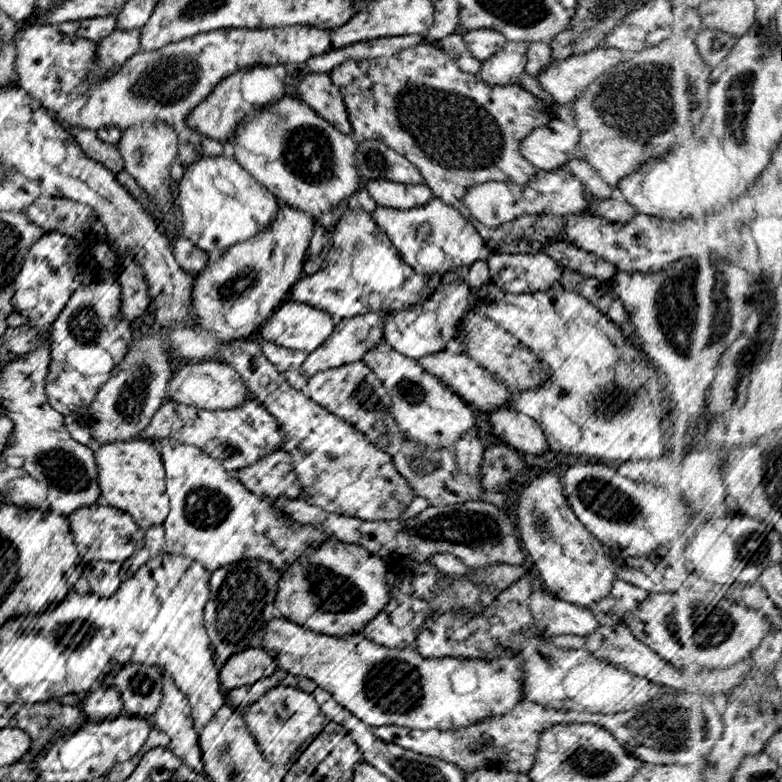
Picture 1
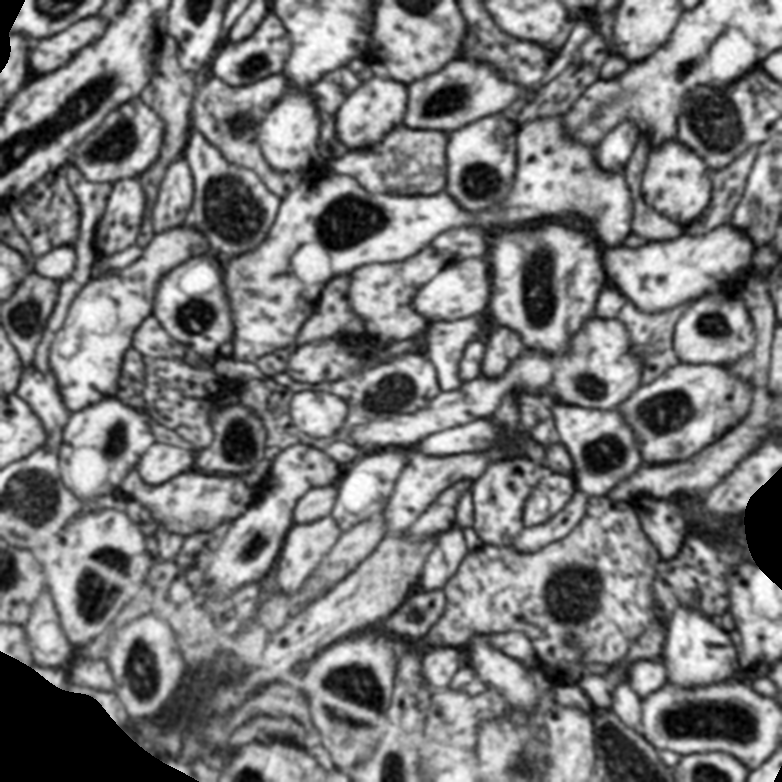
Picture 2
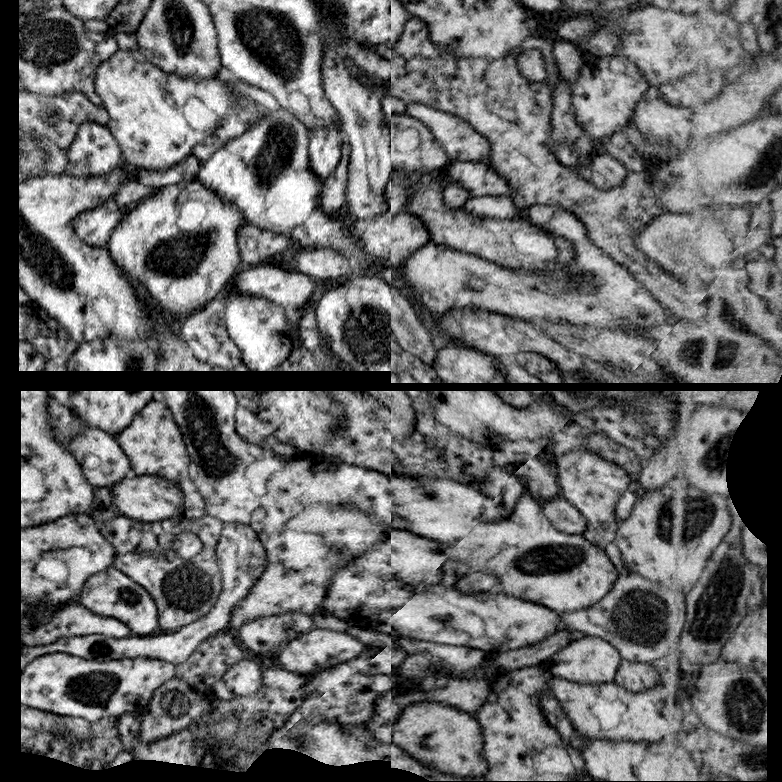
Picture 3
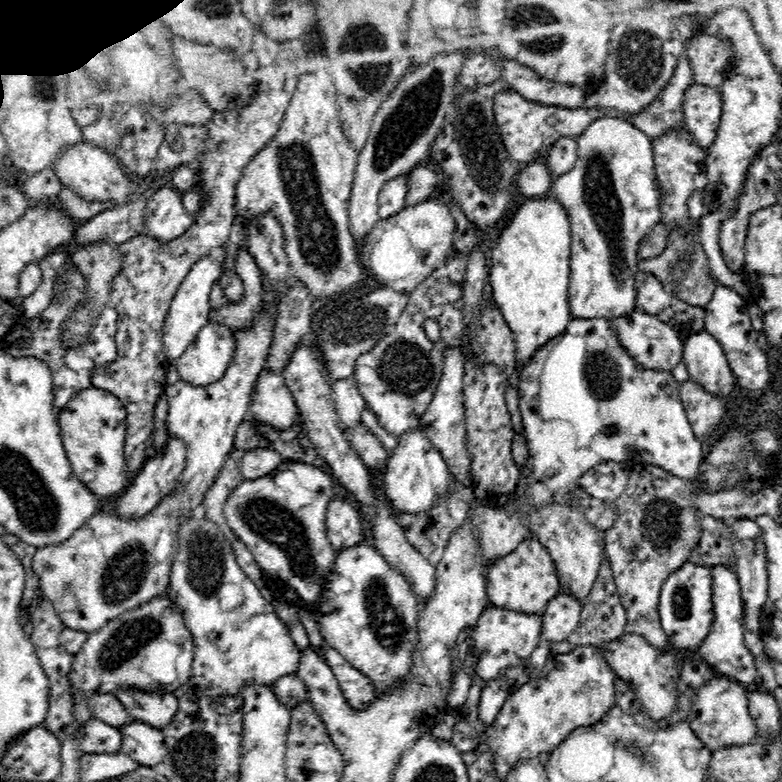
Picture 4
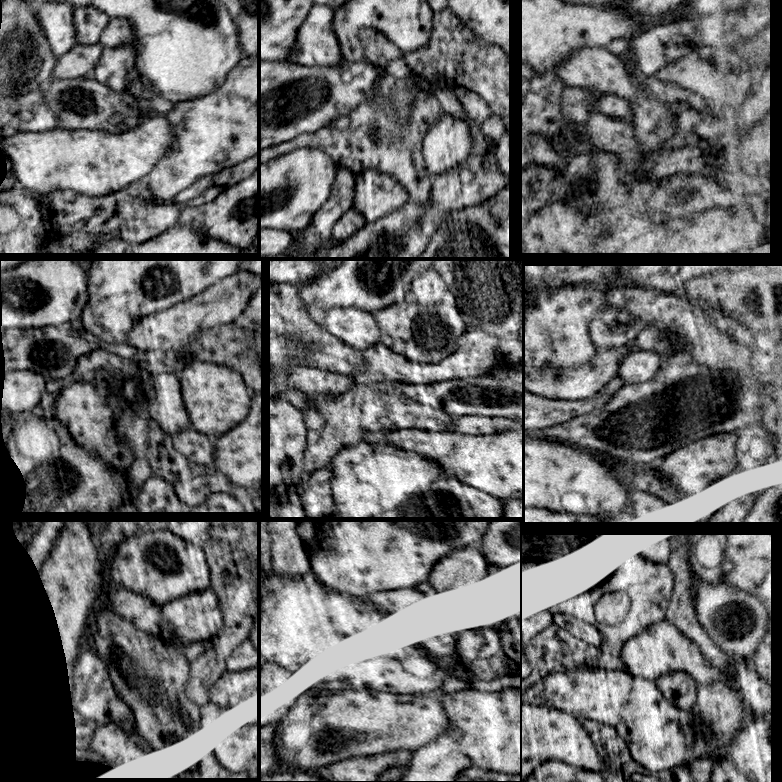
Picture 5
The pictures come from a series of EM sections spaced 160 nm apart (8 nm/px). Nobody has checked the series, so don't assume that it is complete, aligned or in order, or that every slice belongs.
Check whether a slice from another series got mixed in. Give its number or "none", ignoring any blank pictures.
none

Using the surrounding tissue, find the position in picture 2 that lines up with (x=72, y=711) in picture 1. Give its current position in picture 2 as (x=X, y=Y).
(x=251, y=4)

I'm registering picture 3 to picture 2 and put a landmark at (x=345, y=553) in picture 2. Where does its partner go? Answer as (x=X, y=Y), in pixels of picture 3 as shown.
(x=537, y=320)

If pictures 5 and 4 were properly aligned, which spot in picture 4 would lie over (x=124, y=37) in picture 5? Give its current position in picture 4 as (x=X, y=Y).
(x=128, y=719)

